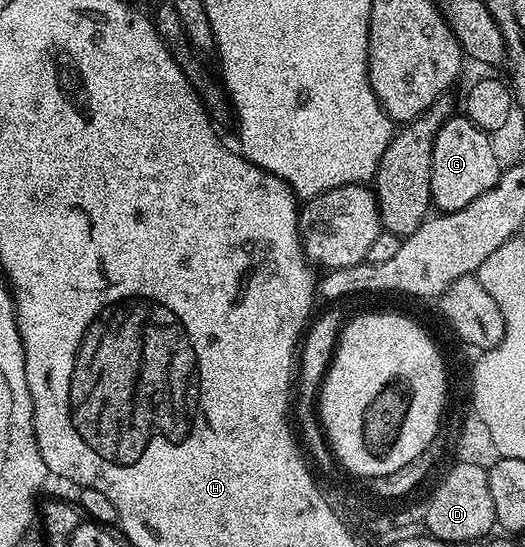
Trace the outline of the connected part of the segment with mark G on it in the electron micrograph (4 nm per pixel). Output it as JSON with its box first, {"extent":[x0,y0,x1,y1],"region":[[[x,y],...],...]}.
{"extent":[430,114,502,212],"region":[[[463,114],[449,116],[434,138],[430,190],[432,203],[440,212],[457,212],[498,182],[502,167],[490,146],[489,133],[475,128]]]}

